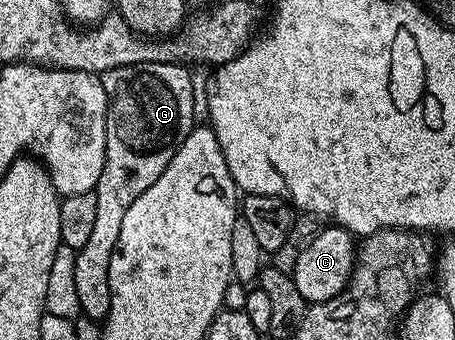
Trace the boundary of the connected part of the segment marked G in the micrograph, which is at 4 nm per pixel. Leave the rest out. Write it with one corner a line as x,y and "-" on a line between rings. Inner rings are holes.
140,61
134,65
115,67
111,71
100,74
103,91
109,100
107,111
107,147
105,148
105,162
103,175
99,175
95,199
96,218
95,228
87,238
87,244
76,250
75,259
75,292
79,295
79,307
82,314
93,321
100,322
107,315
111,295
109,294
109,264
111,255
115,251
115,243
119,239
119,227
123,227
123,215
127,209
163,171
167,171
167,163
183,147
183,139
195,128
193,112
199,109
199,97
193,94
193,77
190,70
183,65
173,65
169,61

